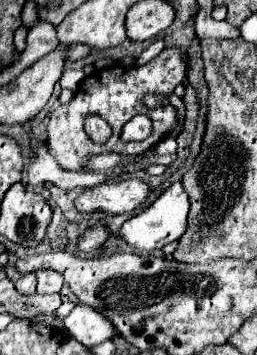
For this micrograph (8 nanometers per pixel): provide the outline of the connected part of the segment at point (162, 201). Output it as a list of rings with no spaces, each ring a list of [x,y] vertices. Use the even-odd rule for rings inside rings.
[[[174,183],[172,187],[168,187],[146,211],[142,211],[140,215],[132,217],[130,221],[124,223],[122,227],[122,235],[124,239],[140,249],[140,251],[154,251],[154,249],[162,249],[164,245],[180,239],[186,231],[188,225],[188,211],[190,211],[190,203],[188,203],[188,195],[182,189],[182,183]]]

